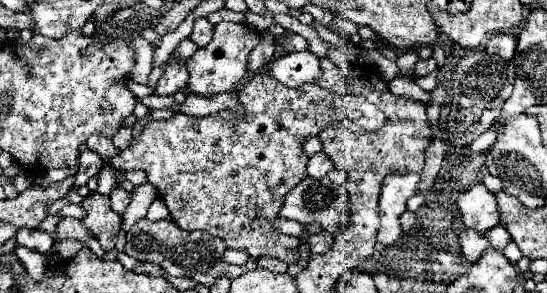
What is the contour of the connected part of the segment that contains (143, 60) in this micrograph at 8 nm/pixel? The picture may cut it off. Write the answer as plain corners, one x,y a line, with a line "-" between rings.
137,37
133,41
135,47
135,71
131,73
131,77
137,83
147,85
149,83
149,75
153,71
153,57
155,57
155,47
151,43
147,43
143,37

